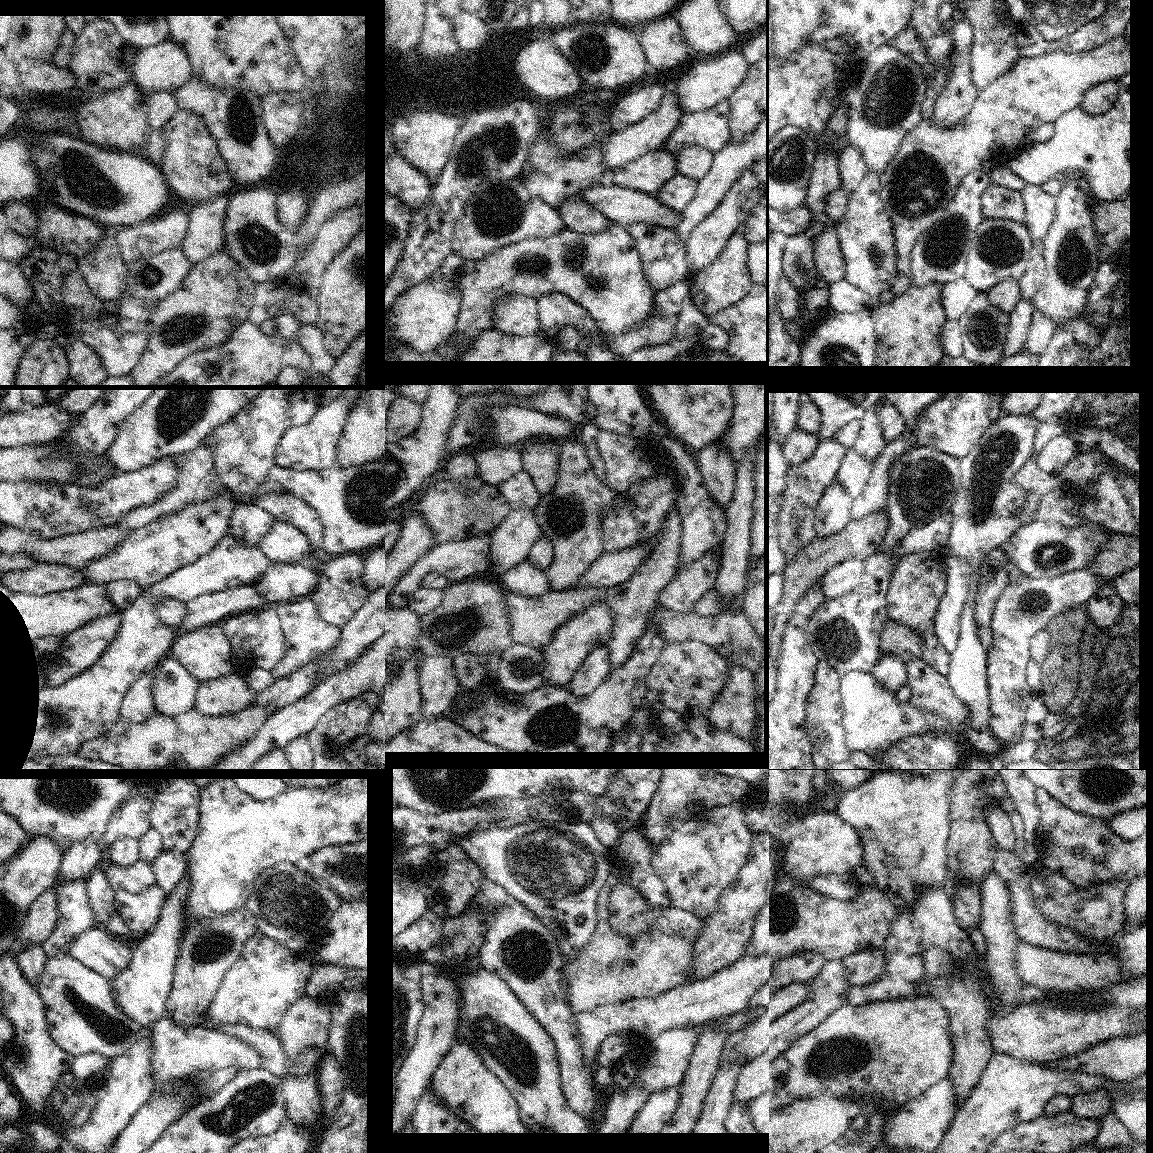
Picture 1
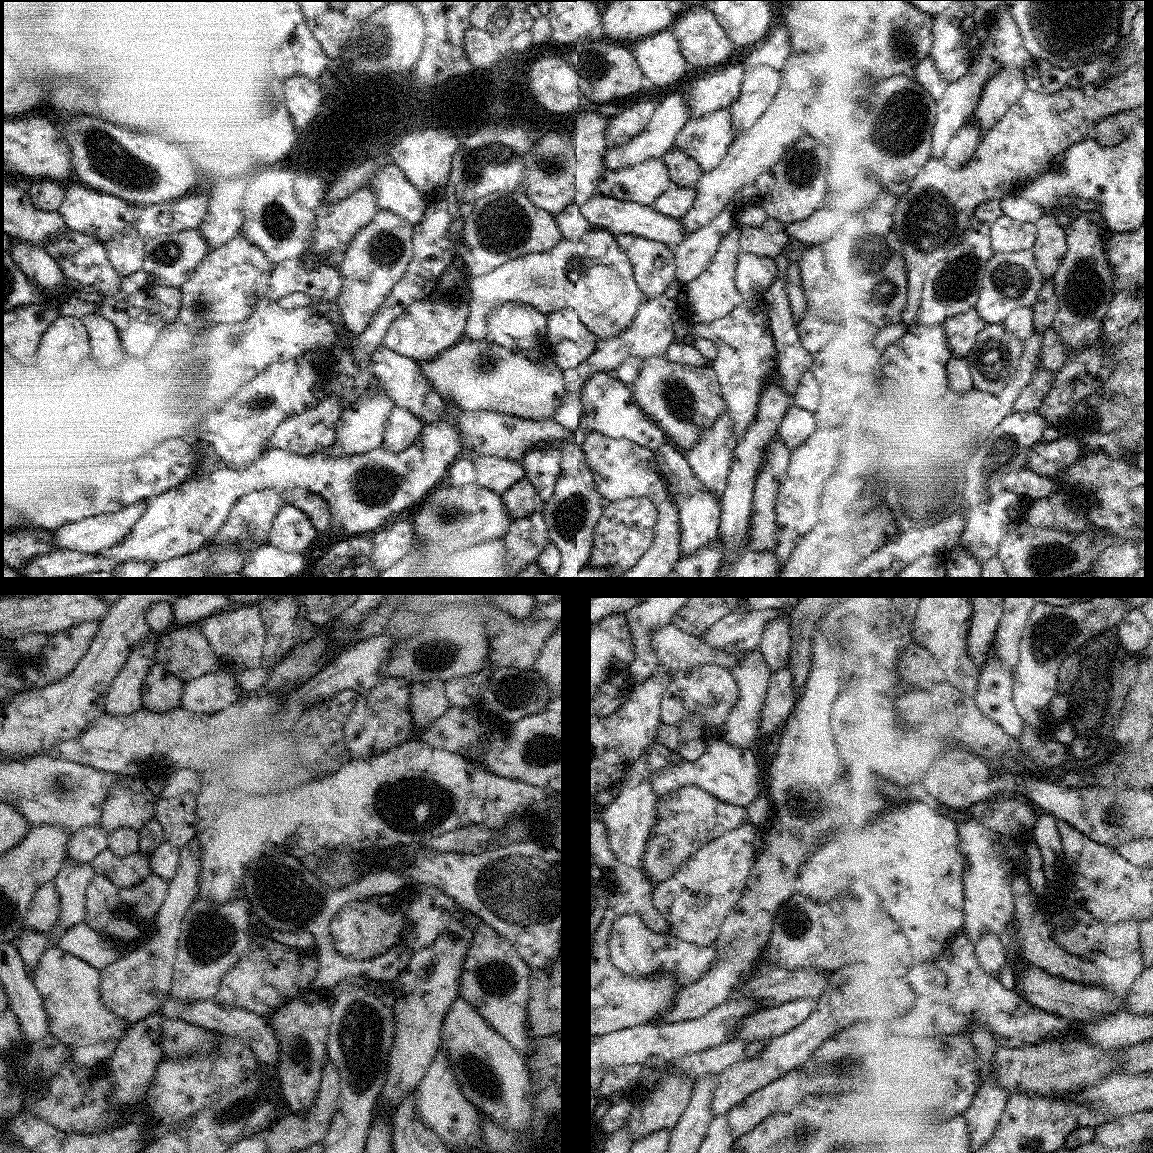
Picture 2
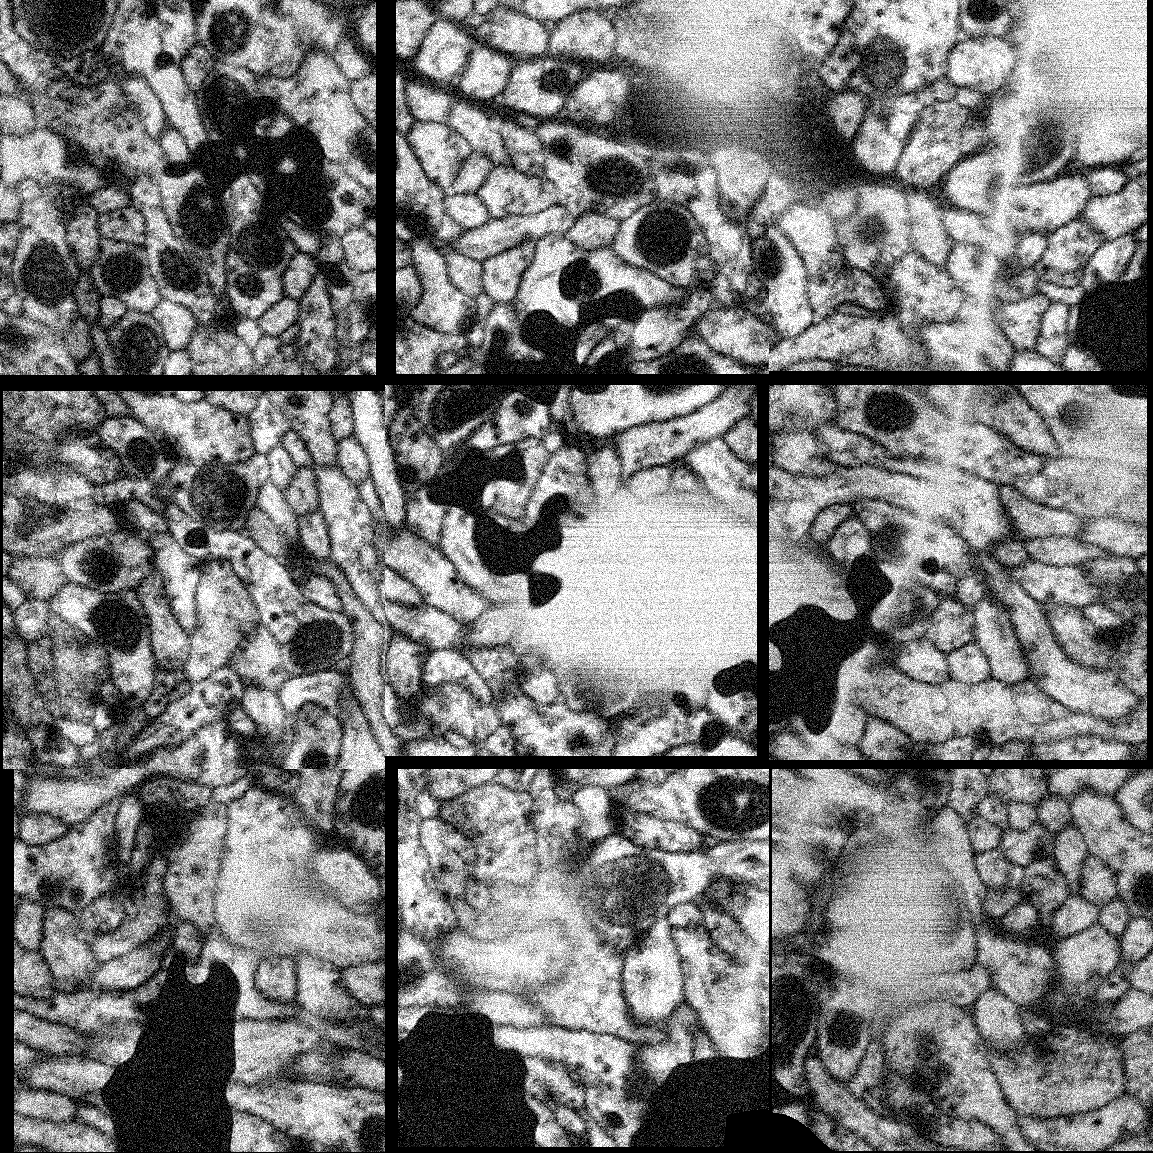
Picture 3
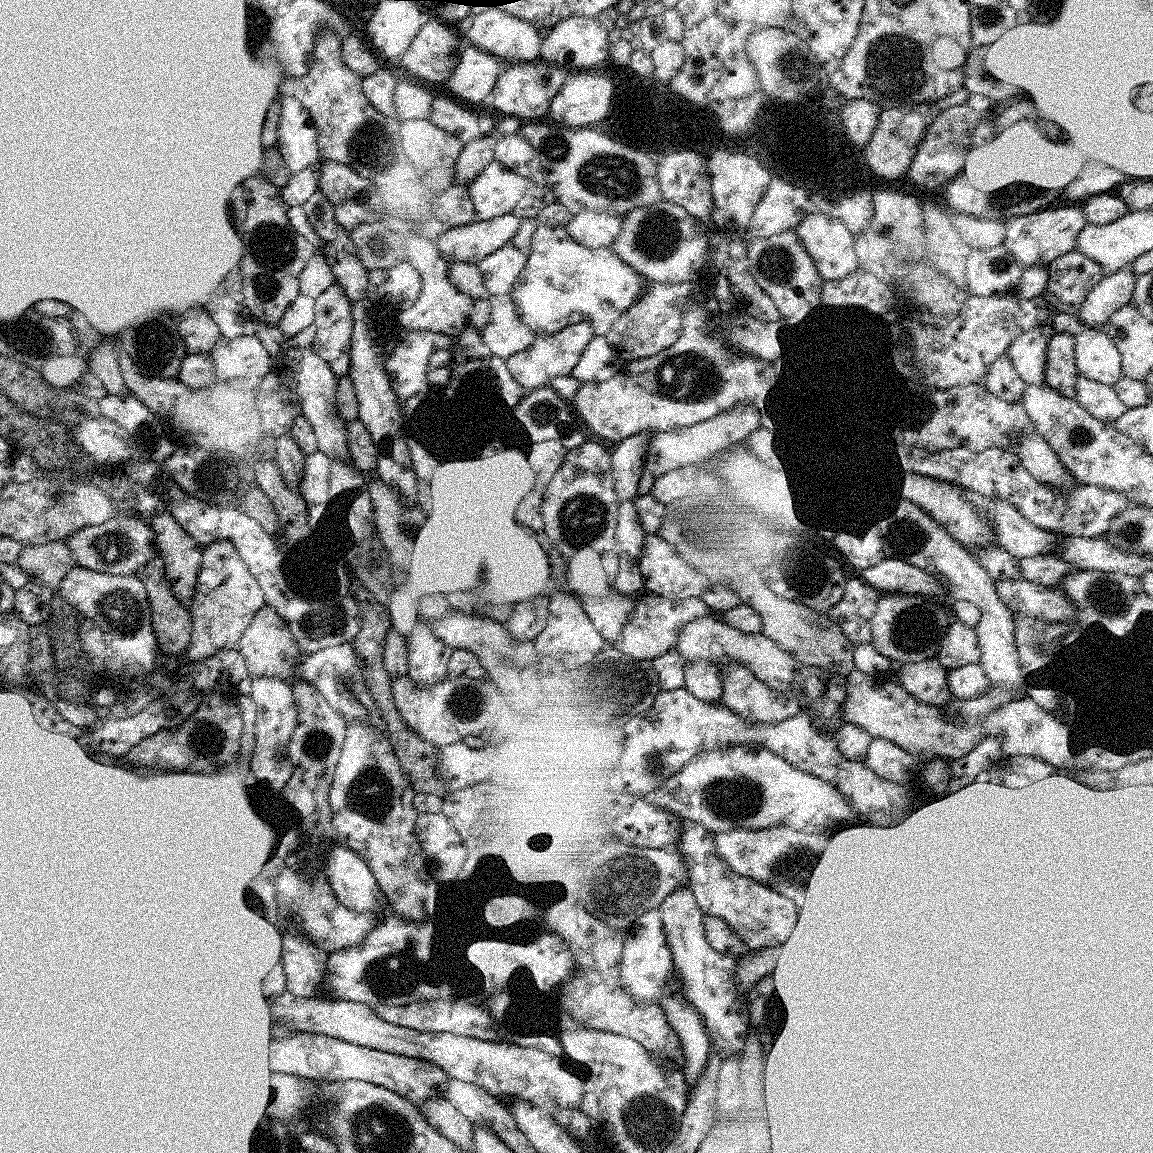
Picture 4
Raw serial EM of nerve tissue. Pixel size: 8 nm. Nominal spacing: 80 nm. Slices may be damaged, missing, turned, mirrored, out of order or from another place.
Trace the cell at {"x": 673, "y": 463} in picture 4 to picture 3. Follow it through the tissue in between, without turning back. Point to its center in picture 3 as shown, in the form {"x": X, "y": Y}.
{"x": 880, "y": 342}

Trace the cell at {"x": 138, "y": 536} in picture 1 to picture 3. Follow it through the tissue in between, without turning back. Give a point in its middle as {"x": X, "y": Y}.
{"x": 785, "y": 504}

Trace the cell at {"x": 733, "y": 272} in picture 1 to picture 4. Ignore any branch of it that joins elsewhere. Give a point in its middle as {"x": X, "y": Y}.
{"x": 441, "y": 308}

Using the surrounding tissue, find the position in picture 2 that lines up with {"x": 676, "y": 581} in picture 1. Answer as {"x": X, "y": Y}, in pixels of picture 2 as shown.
{"x": 695, "y": 608}

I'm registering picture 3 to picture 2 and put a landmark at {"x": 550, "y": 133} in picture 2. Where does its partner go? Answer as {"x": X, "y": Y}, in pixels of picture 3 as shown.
{"x": 612, "y": 144}

